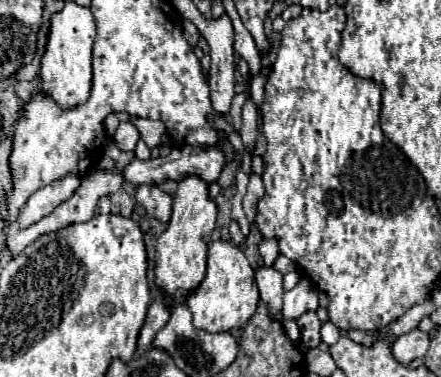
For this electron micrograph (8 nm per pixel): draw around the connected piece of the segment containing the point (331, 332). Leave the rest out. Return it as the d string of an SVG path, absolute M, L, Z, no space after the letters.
M326 321L326 323L322 325L320 335L322 335L322 341L324 341L326 345L334 345L334 343L340 339L340 329L338 329L336 325L332 325L330 321Z

